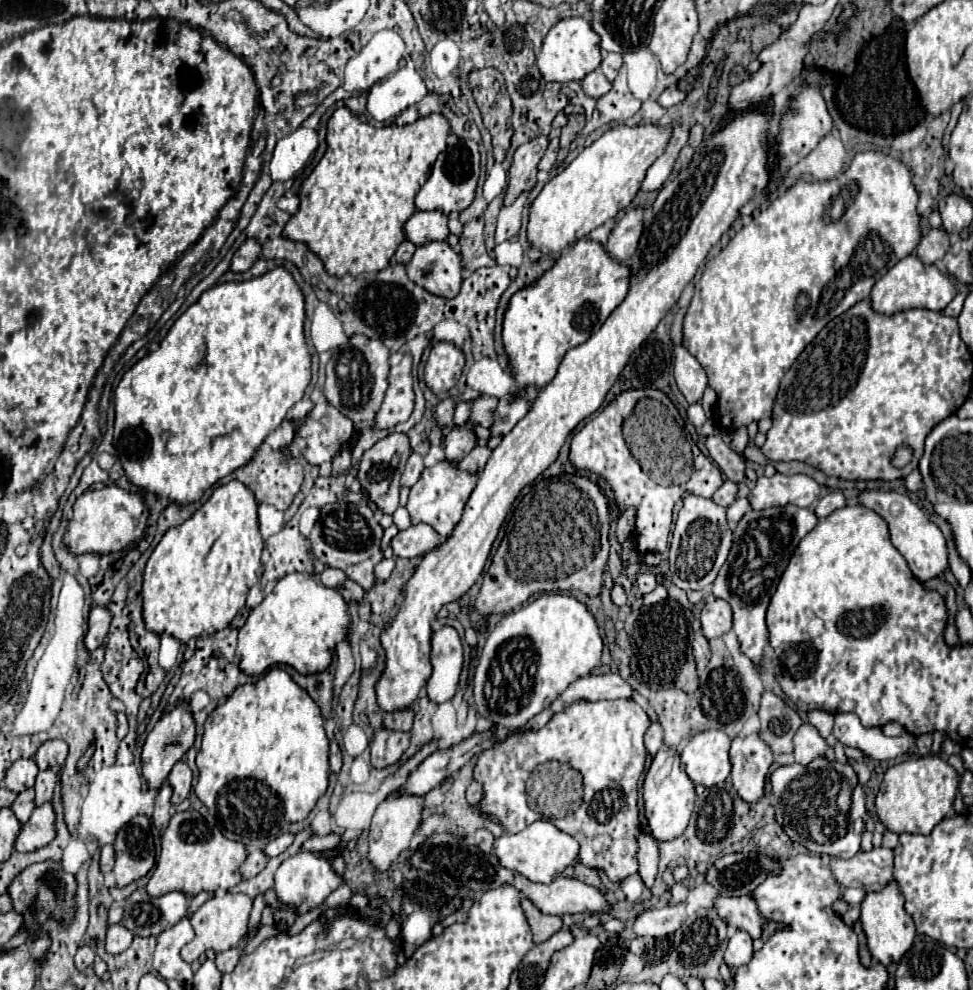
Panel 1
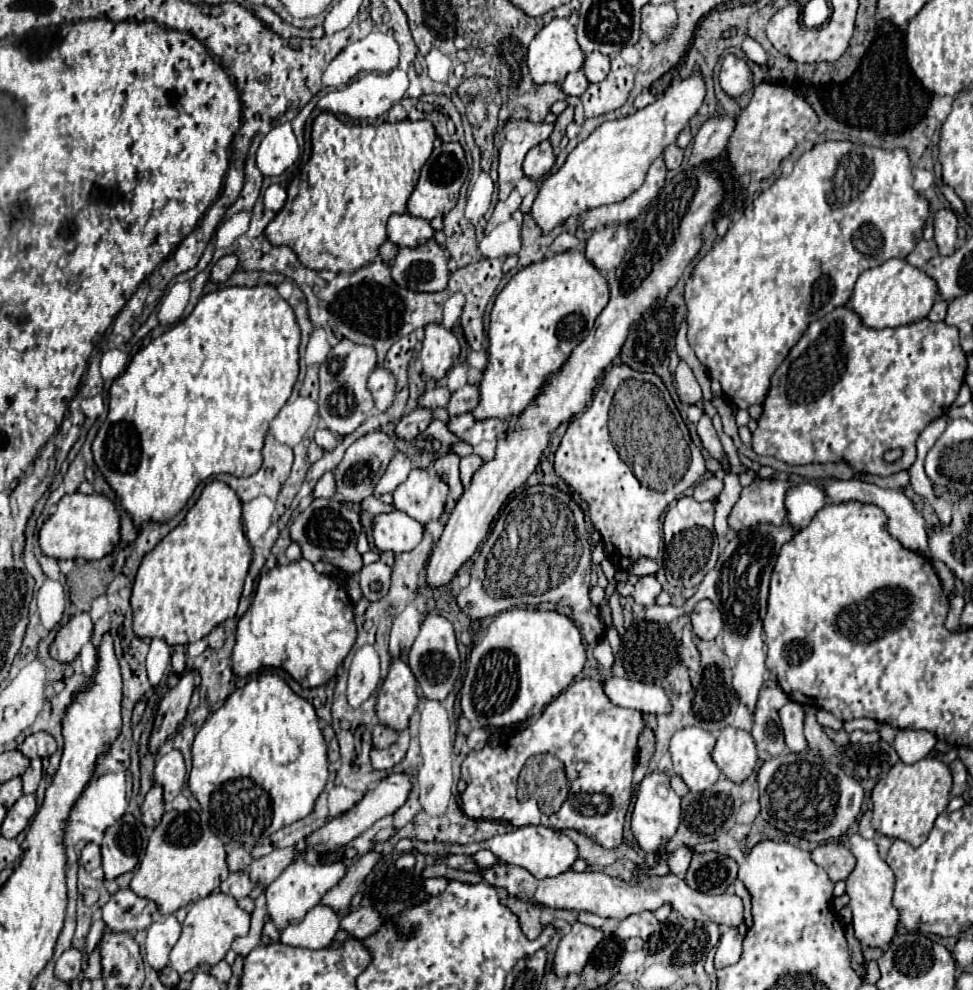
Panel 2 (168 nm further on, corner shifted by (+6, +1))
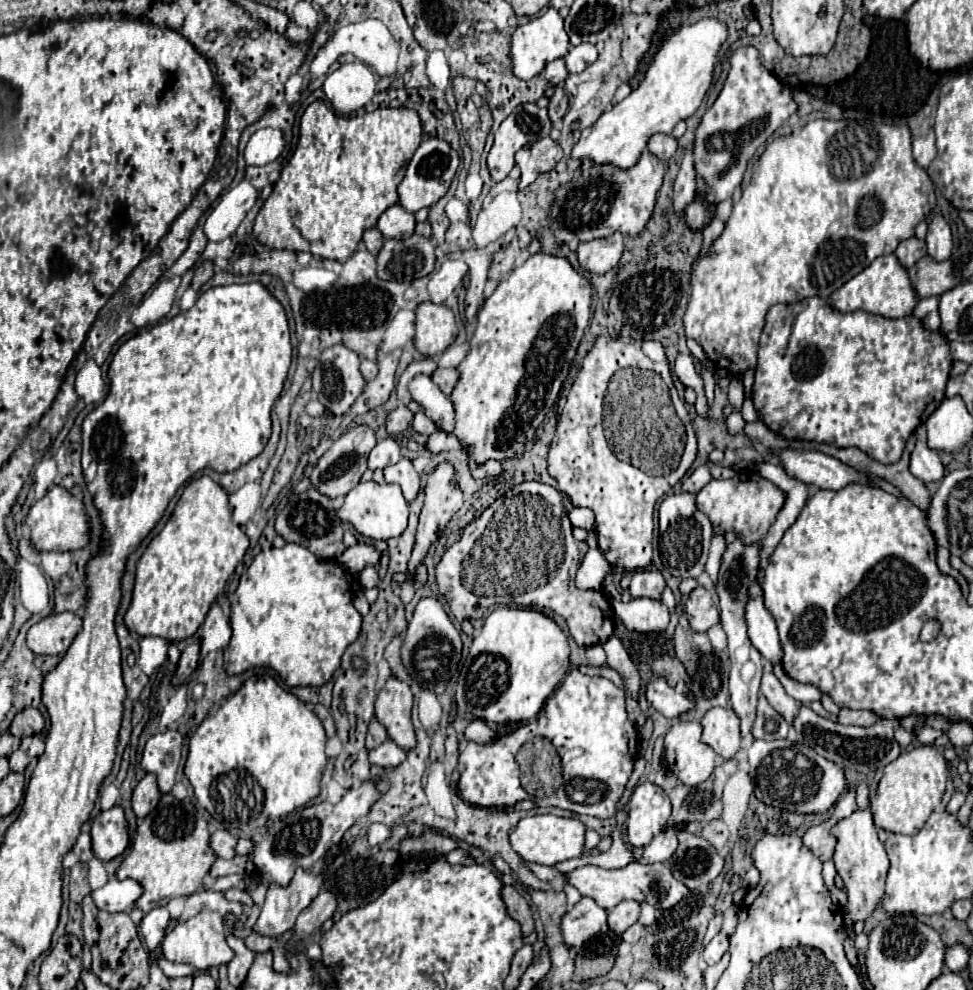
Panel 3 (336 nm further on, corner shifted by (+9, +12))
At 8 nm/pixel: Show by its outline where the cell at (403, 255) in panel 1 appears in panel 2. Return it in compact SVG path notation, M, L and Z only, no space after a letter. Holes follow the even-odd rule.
M385 241L385 243L381 245L381 249L379 249L379 255L381 255L381 259L383 259L387 265L395 259L397 253L399 253L399 247L397 247L395 243L391 243L391 241Z

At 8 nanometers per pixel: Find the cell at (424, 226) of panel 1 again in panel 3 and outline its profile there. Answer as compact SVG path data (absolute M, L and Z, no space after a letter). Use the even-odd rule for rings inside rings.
M398 204L390 206L376 222L376 228L382 232L384 238L398 238L398 240L412 236L414 226L416 226L414 214L402 210L402 206Z

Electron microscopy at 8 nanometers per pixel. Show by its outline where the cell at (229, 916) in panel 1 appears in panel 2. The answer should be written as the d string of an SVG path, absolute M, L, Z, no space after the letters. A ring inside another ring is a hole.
M211 893L205 899L199 899L193 903L193 907L187 913L187 919L183 921L183 933L177 941L177 945L171 949L171 967L179 973L187 973L195 969L197 965L215 965L221 959L225 959L231 943L235 937L245 935L249 929L249 913L239 907L237 899L225 893Z

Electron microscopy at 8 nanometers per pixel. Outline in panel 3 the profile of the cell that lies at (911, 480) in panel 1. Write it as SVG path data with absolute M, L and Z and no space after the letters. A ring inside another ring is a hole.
M920 426L916 432L918 432L918 442L910 456L910 472L926 484L936 482L944 476L944 466L942 466L940 454L938 454L938 450L928 448L924 426Z

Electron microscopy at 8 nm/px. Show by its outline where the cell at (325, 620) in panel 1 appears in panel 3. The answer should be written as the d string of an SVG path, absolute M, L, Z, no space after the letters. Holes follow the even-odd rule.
M298 544L262 550L240 576L238 588L228 600L232 638L224 650L224 670L230 676L262 666L274 670L288 686L322 686L332 680L340 668L344 650L358 638L362 626L362 616L352 604L346 572L334 560L318 560L310 550Z

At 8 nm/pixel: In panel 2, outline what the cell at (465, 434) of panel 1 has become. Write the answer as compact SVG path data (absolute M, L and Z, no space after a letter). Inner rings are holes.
M449 447L443 457L435 459L433 471L435 471L437 475L441 475L443 481L449 485L449 497L447 497L445 513L443 513L443 517L441 517L441 521L445 521L449 509L455 505L457 497L463 493L463 485L461 485L461 481L459 481L459 455L457 455L455 451L451 451L451 447Z

